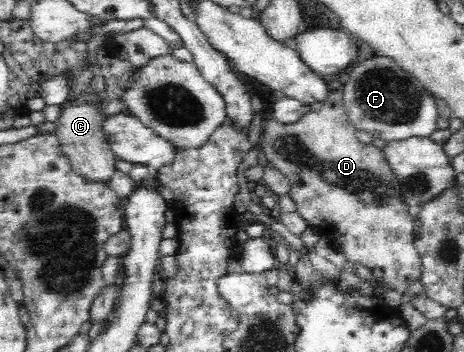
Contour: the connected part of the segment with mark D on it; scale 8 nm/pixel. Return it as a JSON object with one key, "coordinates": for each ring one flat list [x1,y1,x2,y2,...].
{"coordinates":[[343,89,330,90,323,100,323,105,320,110,310,110,305,112,300,120,297,120,294,124,282,124,275,118,268,118,265,120,262,128,262,141,258,144,261,150,264,151,269,164,273,164,278,168,280,172,284,173,289,183,289,196,294,200,296,204,296,211,308,221,308,225,316,230,318,236,325,235,333,240,333,245,339,251,344,253,346,259,351,261,357,261,360,265,371,268,371,272,376,275,378,282,381,285,388,282,394,289,397,289,400,293,404,293,408,287,408,282,414,281,421,276,422,270,422,256,418,253,416,246,414,245,414,221,408,217,403,197,401,194,400,184,393,176,392,170,389,168,384,155,382,155,382,149,375,148,372,143,365,144,360,142,354,133,357,128,352,124,349,119,349,115,345,111]]}

